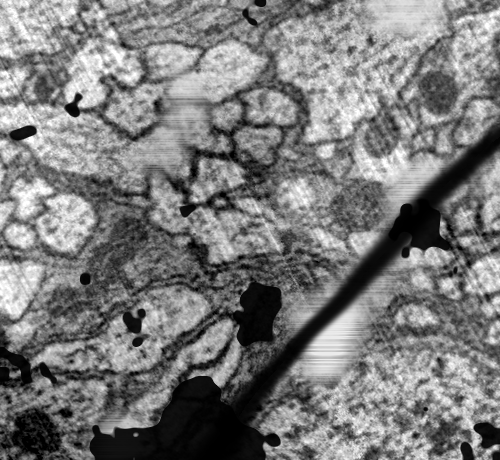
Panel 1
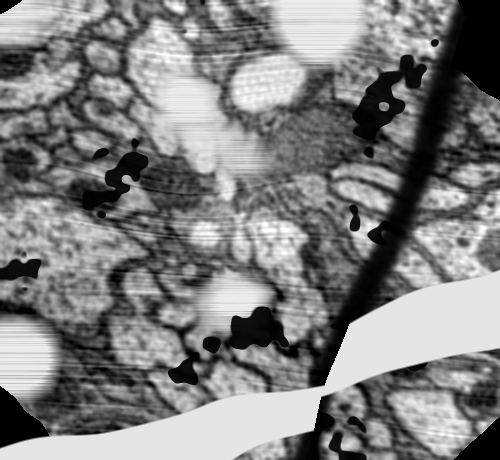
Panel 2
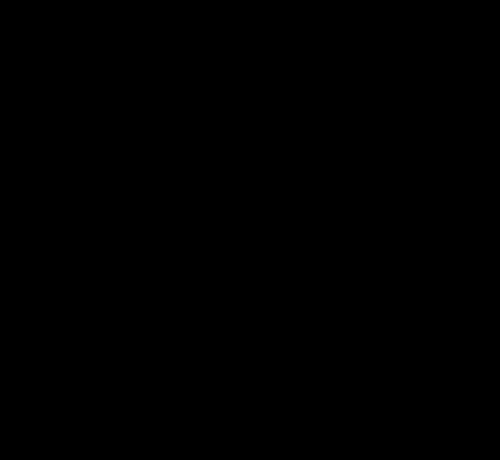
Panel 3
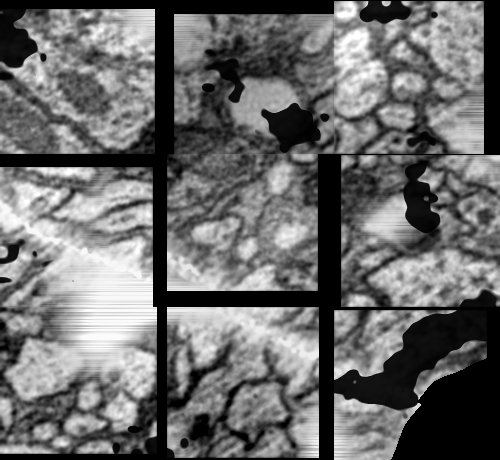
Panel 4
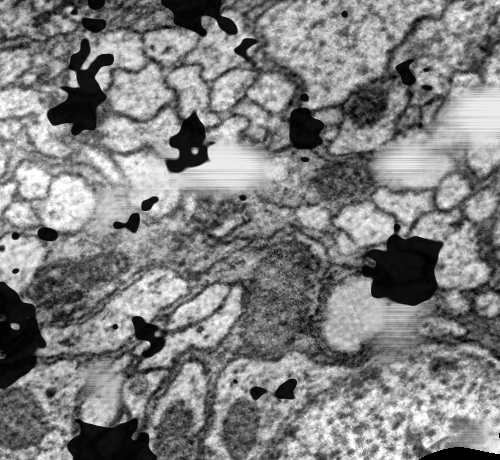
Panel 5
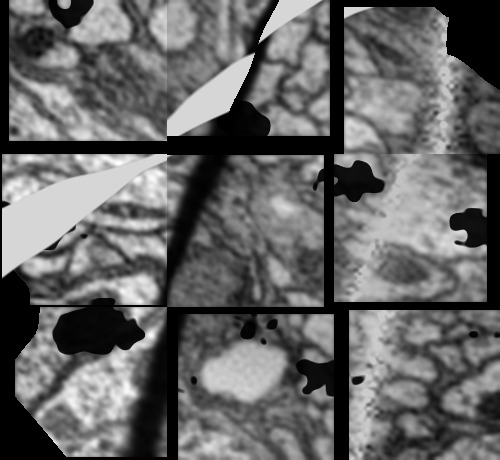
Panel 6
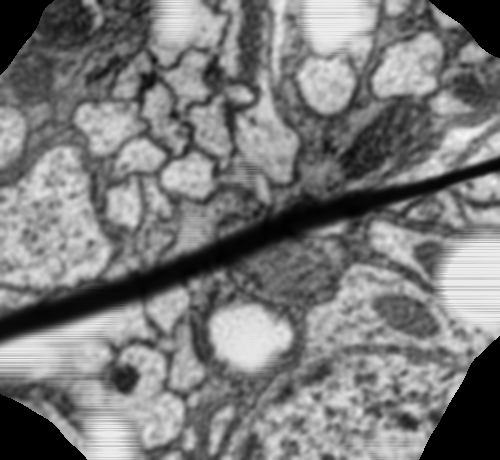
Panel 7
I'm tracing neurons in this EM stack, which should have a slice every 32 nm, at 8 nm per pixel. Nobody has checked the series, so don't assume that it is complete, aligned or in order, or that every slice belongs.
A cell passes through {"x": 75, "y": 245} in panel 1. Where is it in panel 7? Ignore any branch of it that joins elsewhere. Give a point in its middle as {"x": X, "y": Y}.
{"x": 326, "y": 87}

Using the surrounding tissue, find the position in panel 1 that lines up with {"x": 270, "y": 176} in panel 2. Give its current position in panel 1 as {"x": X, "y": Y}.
{"x": 286, "y": 273}

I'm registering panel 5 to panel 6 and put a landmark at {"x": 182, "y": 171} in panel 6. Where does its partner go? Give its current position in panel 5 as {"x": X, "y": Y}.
{"x": 138, "y": 266}

